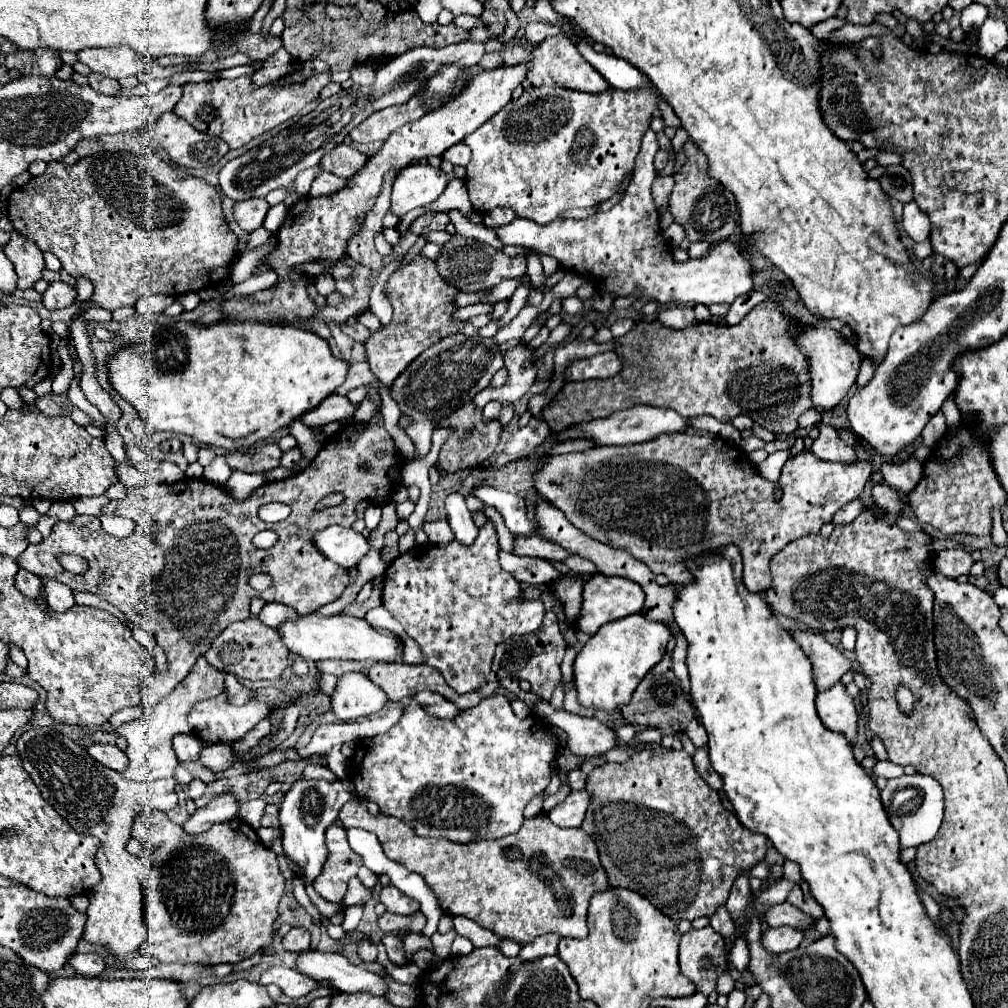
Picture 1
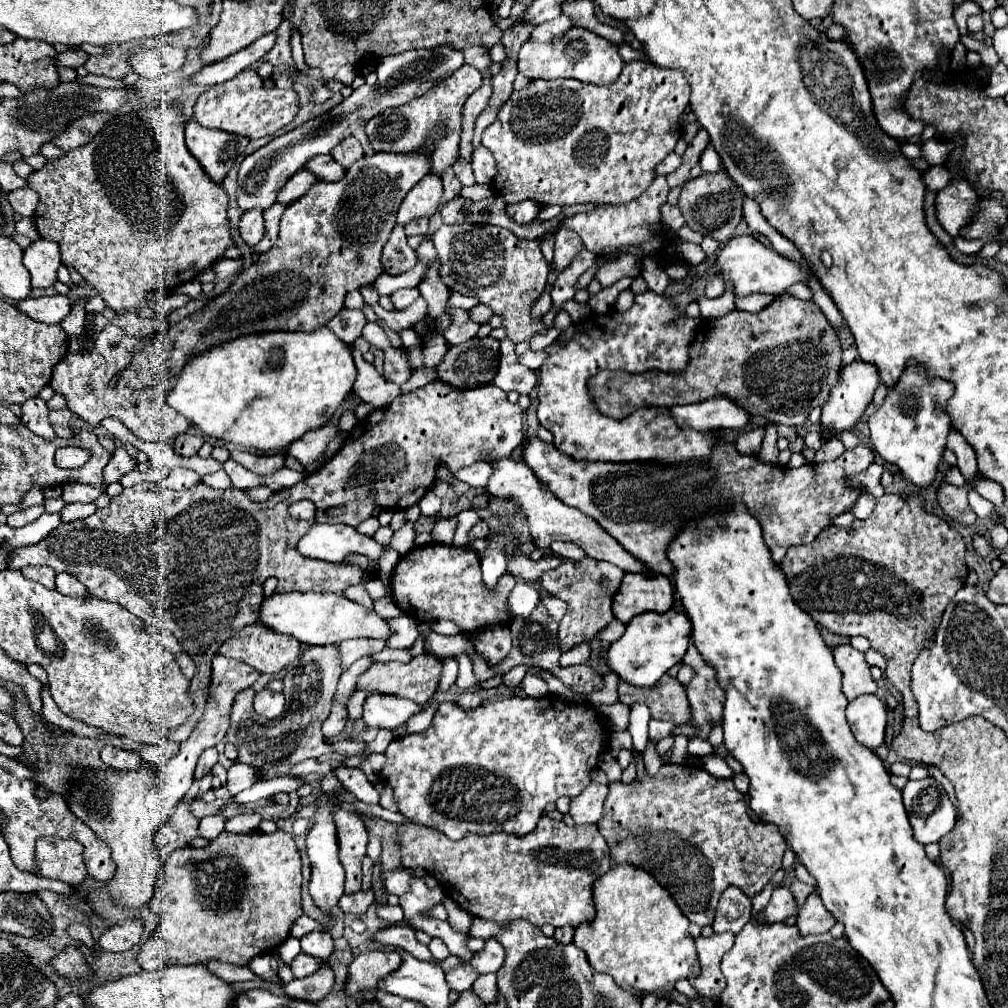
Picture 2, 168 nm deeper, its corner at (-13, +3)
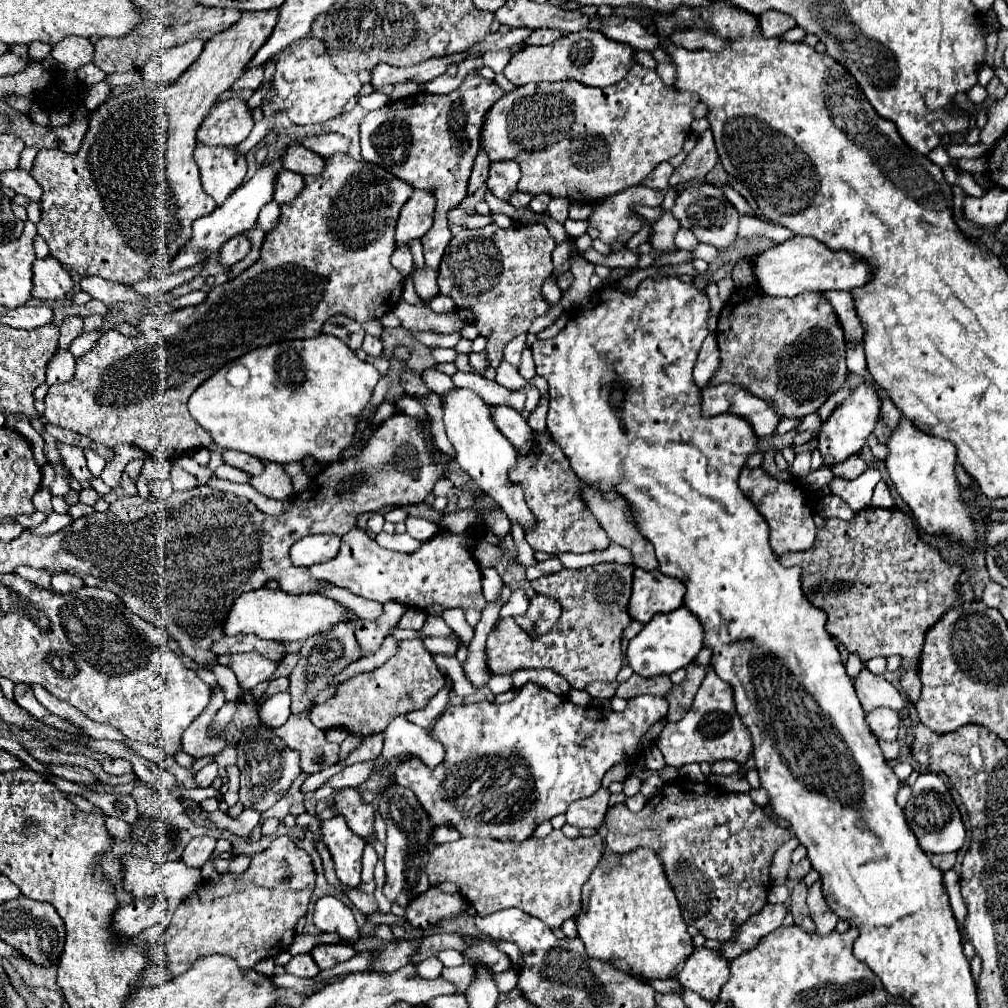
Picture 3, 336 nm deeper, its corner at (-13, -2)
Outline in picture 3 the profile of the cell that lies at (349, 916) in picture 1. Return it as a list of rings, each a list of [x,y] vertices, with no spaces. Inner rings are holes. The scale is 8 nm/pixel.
[[[341,789],[337,795],[335,795],[335,803],[333,803],[337,815],[341,813],[351,831],[359,837],[363,837],[367,843],[373,841],[375,837],[375,809],[373,805],[367,805],[367,803],[361,803],[361,795],[355,791],[355,789]]]

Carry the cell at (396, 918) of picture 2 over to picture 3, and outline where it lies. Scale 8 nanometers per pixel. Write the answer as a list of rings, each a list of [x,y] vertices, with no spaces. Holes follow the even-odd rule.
[[[351,889],[351,891],[347,891],[347,897],[353,901],[353,905],[357,907],[357,911],[361,911],[363,915],[379,913],[379,907],[377,907],[373,895],[365,895],[359,889]]]

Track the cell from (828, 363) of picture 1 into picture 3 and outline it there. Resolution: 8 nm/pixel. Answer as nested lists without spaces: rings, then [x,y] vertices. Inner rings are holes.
[[[861,383],[853,389],[851,397],[847,397],[823,423],[821,431],[817,433],[817,449],[823,455],[823,465],[833,465],[839,461],[845,461],[849,455],[855,455],[865,445],[865,439],[873,433],[877,419],[879,419],[879,407],[881,399],[877,393],[877,387],[871,383]]]

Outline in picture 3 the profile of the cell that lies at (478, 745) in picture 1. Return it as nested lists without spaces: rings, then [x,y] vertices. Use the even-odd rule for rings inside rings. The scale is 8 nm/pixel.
[[[527,683],[511,703],[497,705],[483,701],[447,707],[437,719],[437,727],[433,725],[431,729],[431,737],[445,747],[443,761],[437,767],[427,767],[419,757],[407,757],[395,767],[395,783],[415,793],[429,815],[429,821],[437,827],[453,827],[461,837],[493,837],[521,843],[533,835],[541,821],[565,813],[577,799],[591,797],[601,787],[601,779],[609,767],[639,757],[635,751],[637,743],[659,717],[667,715],[667,707],[663,697],[649,695],[631,699],[621,713],[593,705],[581,707],[567,697],[555,695],[535,683]]]

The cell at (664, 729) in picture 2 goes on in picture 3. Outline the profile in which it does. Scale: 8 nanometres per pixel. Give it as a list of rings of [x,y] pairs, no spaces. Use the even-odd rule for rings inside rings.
[[[701,649],[695,661],[699,667],[707,669],[705,679],[695,695],[691,709],[677,723],[667,723],[657,739],[657,747],[665,757],[665,763],[671,767],[683,767],[687,763],[713,763],[719,759],[735,759],[743,763],[751,755],[751,739],[733,711],[733,691],[711,671],[711,651]]]

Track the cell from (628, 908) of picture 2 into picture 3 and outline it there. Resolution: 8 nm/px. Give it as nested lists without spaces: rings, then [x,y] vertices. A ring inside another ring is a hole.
[[[637,849],[629,855],[609,855],[605,853],[605,863],[593,871],[589,881],[582,887],[581,896],[586,903],[581,915],[575,917],[577,933],[583,941],[587,955],[611,963],[637,979],[667,979],[681,961],[685,961],[693,951],[693,939],[687,933],[687,925],[681,917],[679,903],[669,887],[665,873],[661,871],[661,861],[649,849]]]

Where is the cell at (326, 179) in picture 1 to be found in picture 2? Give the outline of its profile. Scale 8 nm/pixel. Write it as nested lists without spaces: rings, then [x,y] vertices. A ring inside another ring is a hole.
[[[329,154],[321,158],[313,158],[313,162],[305,162],[305,168],[313,172],[319,180],[327,180],[327,182],[337,182],[339,178],[345,176],[345,168],[337,164]]]

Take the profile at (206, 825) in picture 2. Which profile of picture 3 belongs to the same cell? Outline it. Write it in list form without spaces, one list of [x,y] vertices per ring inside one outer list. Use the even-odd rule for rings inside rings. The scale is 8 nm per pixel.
[[[201,835],[201,837],[193,837],[189,841],[189,845],[185,847],[183,851],[183,863],[189,865],[189,867],[203,867],[205,861],[209,859],[209,855],[213,853],[215,849],[215,843],[217,839],[215,837],[209,837],[209,835]]]

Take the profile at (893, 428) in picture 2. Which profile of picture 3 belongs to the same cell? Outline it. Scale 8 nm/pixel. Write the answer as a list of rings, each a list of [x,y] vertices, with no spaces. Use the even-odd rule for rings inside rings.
[[[901,417],[885,445],[889,449],[885,457],[887,473],[897,493],[911,507],[917,523],[927,533],[943,533],[955,541],[963,541],[967,547],[975,547],[975,521],[959,495],[959,483],[955,479],[957,453],[953,443],[945,443],[929,433],[923,433],[911,419]]]

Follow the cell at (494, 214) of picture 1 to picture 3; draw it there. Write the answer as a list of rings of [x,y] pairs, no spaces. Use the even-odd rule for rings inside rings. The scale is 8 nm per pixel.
[[[535,195],[527,207],[529,207],[529,211],[533,211],[533,213],[543,213],[543,211],[547,209],[549,201],[551,201],[549,195]]]

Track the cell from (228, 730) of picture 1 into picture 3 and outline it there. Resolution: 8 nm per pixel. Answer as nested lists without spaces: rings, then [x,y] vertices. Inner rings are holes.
[[[277,693],[277,695],[273,695],[271,699],[267,699],[261,705],[259,717],[269,727],[281,727],[289,719],[289,715],[291,715],[289,705],[291,705],[289,693]]]

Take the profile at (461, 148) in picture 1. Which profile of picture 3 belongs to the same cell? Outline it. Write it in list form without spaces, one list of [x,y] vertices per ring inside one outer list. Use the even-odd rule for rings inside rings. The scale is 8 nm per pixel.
[[[497,161],[491,163],[489,167],[489,177],[487,177],[487,187],[491,189],[491,193],[499,199],[509,201],[511,193],[517,191],[517,181],[519,181],[519,167],[513,161]]]

